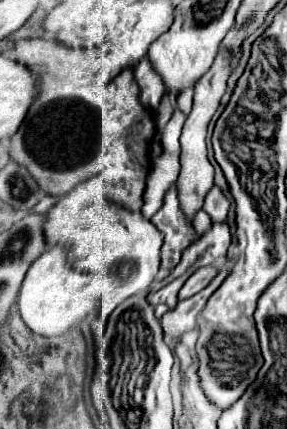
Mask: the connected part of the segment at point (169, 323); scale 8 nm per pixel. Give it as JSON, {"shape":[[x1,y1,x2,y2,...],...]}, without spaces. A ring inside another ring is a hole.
{"shape":[[220,271,206,289,202,289,200,293,196,293,194,297,186,299,186,301,178,301,178,305,174,309,168,309,164,313,164,317,160,319,162,323,162,329,164,329,164,335,172,337,172,339,180,339,186,331,194,329,196,327,196,321,194,317,202,311,202,307,206,305,208,297,220,287,220,283,226,279,228,271]]}

